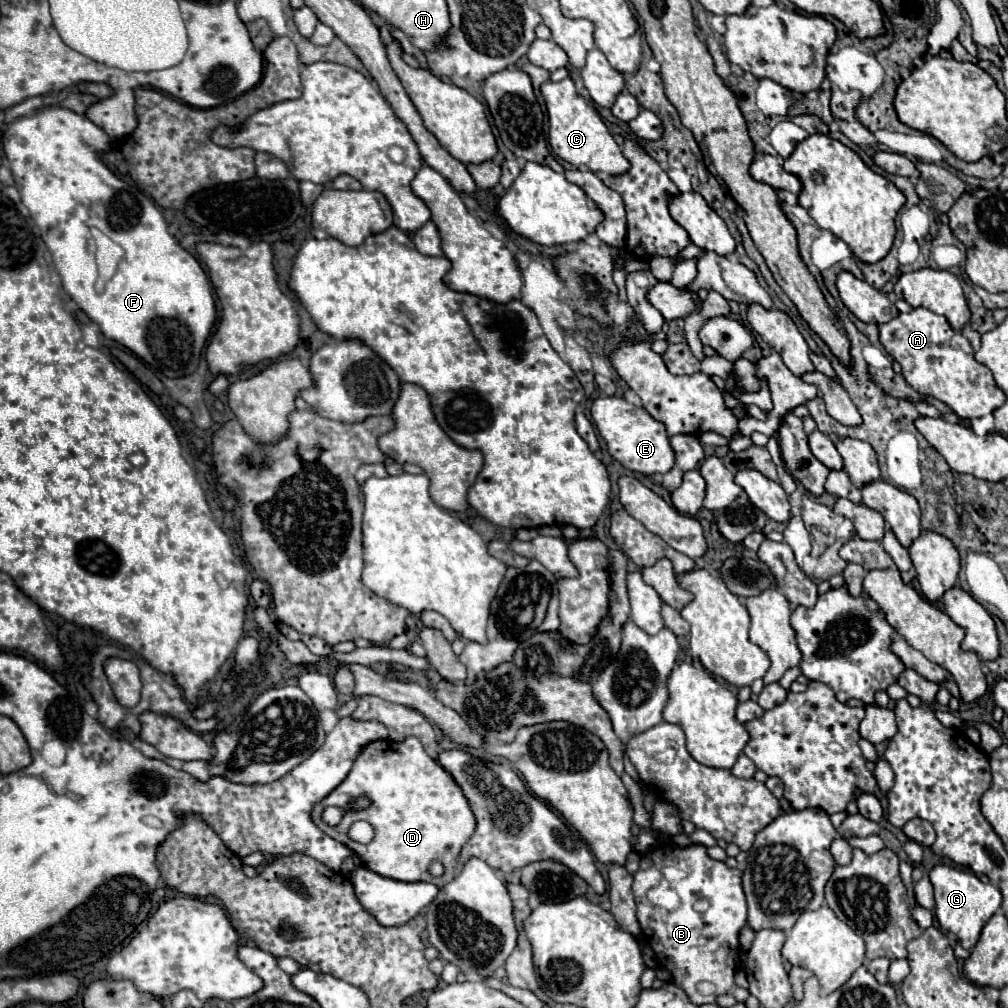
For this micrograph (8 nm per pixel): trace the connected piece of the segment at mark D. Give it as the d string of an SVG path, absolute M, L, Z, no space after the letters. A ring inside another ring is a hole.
M414 736L402 742L374 740L372 744L366 744L354 760L350 774L312 808L312 820L324 834L356 852L372 872L404 882L432 882L438 888L454 880L460 848L476 830L476 816L462 788L434 758L424 752L420 740ZM358 798L368 798L370 806L364 810L350 810L350 802ZM326 806L338 806L344 810L342 824L336 828L322 822L322 810ZM356 820L372 824L374 838L370 844L356 844L346 836L348 826ZM432 862L442 862L442 876L430 874Z

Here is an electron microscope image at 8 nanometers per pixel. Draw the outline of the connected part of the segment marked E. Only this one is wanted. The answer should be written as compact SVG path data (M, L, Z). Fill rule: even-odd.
M600 396L592 404L592 422L606 440L608 452L628 470L640 474L666 474L674 464L674 452L664 424L652 418L644 408L634 408L624 398Z

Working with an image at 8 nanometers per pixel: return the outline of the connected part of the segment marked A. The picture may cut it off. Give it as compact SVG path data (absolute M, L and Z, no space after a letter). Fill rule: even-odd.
M916 308L900 314L886 324L880 324L880 342L886 352L902 366L906 382L920 394L934 396L954 410L960 418L980 418L992 414L1006 400L1004 392L996 386L992 372L974 360L974 350L968 338L954 330L944 316Z

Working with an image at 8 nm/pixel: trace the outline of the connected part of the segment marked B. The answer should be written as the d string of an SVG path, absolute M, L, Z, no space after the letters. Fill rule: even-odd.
M690 844L686 848L668 846L664 860L656 866L654 856L644 856L642 868L634 874L634 898L638 906L638 922L648 938L658 962L672 976L672 982L678 988L684 988L688 998L702 1006L714 1002L714 998L702 996L696 992L696 984L706 980L716 986L716 996L730 992L736 1000L744 1002L750 992L734 984L736 958L740 950L738 934L746 926L746 900L742 892L742 872L738 868L728 868L724 862L718 862L708 856L704 846ZM663 866L676 866L686 876L678 882L680 906L676 910L666 910L652 904L646 898L646 890L656 884Z

